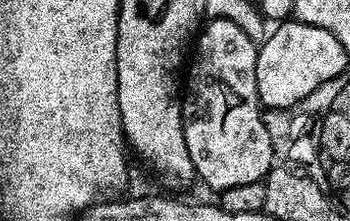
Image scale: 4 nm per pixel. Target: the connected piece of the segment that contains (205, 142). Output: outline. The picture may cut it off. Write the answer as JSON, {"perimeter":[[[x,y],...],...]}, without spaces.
{"perimeter":[[[208,19],[207,22],[203,24],[202,30],[195,40],[194,51],[195,47],[196,64],[192,67],[192,76],[190,76],[189,79],[187,76],[186,79],[186,94],[182,99],[182,114],[184,116],[184,140],[186,141],[186,149],[190,153],[190,161],[196,170],[196,179],[199,180],[199,182],[204,182],[208,187],[213,187],[213,192],[216,193],[225,191],[226,189],[234,189],[234,185],[259,183],[267,176],[268,172],[272,170],[274,166],[274,156],[272,154],[270,133],[266,133],[262,104],[258,97],[258,85],[256,84],[256,53],[258,45],[254,41],[250,41],[250,37],[246,37],[246,33],[242,33],[242,29],[238,29],[238,25],[234,25],[234,21]]]}

